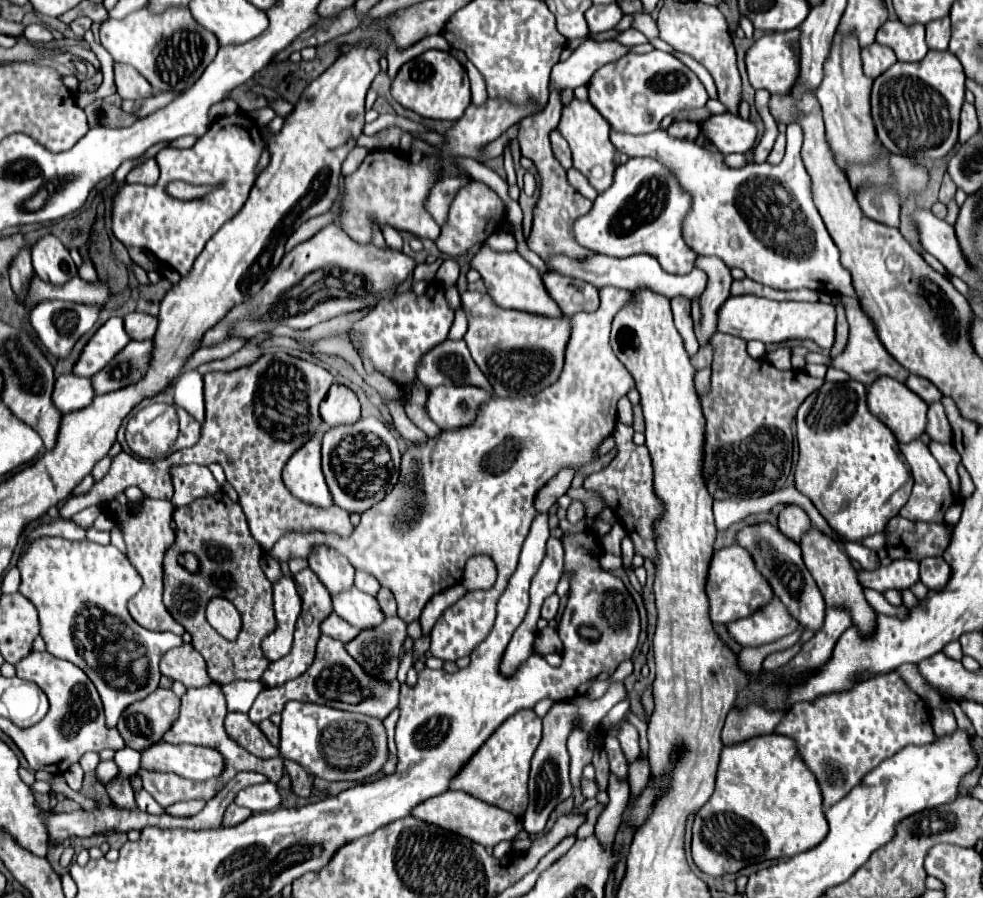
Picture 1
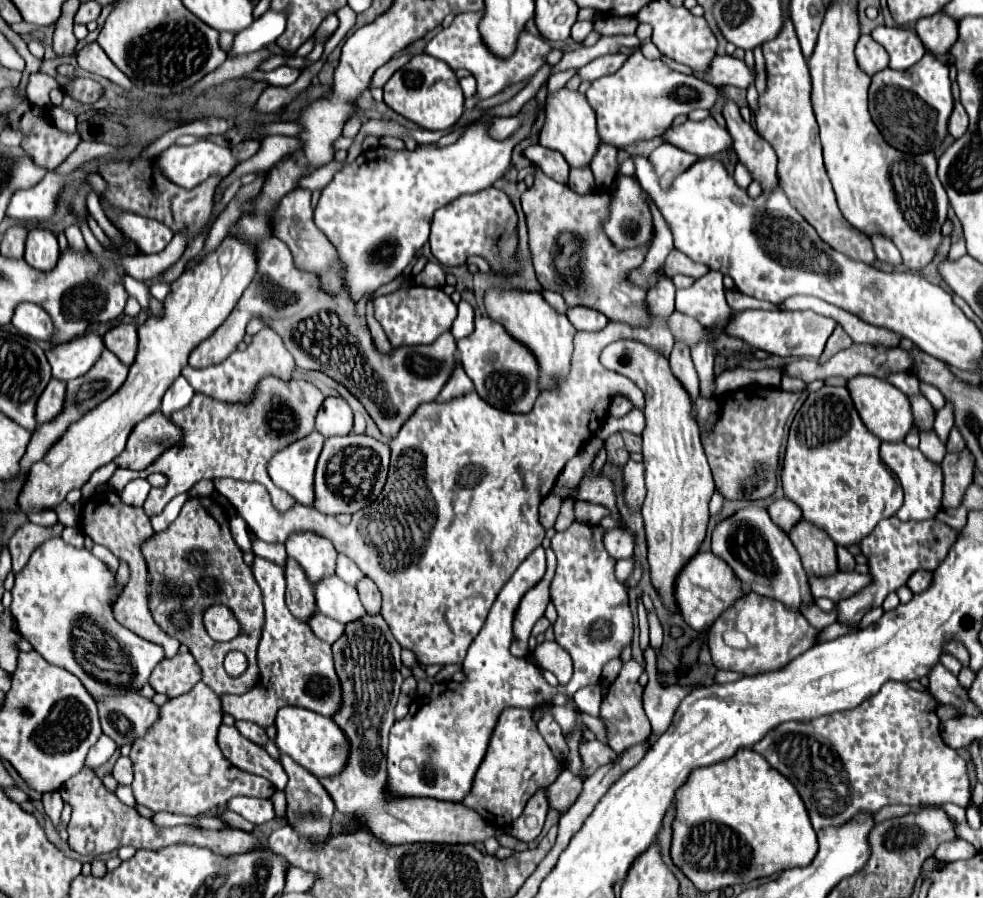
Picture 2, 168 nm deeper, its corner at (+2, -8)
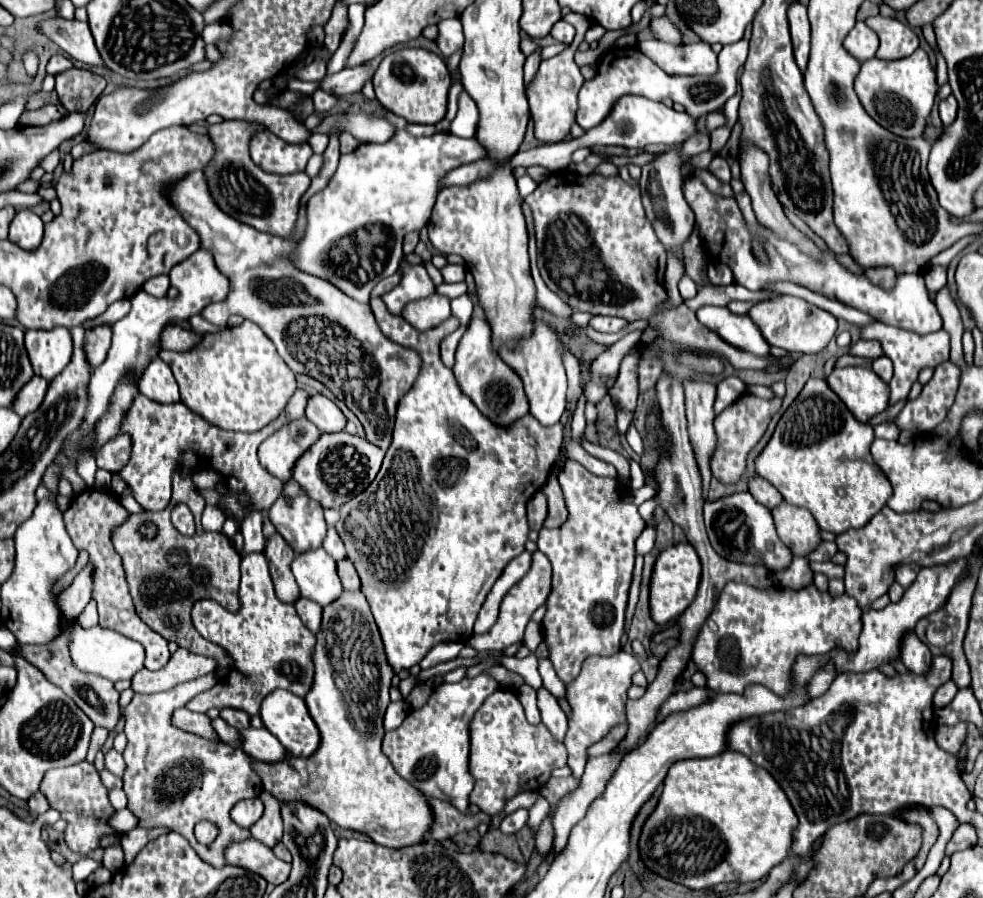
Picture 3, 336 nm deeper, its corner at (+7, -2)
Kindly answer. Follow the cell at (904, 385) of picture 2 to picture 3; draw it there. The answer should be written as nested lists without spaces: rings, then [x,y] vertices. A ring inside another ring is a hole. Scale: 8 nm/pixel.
[[[879,357],[879,359],[875,359],[873,361],[873,371],[883,379],[883,381],[891,381],[891,377],[893,377],[893,363],[891,363],[891,359],[889,357]]]

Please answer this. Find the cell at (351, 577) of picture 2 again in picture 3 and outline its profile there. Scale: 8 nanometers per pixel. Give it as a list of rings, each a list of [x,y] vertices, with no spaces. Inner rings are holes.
[[[329,527],[329,533],[323,541],[323,549],[335,559],[335,561],[343,561],[347,557],[347,551],[345,551],[345,545],[341,541],[341,537],[337,535],[337,531],[333,527]]]

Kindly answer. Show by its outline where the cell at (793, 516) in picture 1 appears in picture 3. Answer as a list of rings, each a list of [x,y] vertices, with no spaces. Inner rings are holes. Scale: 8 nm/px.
[[[755,477],[755,479],[749,481],[749,491],[755,497],[755,501],[759,501],[761,505],[765,505],[769,509],[775,509],[783,503],[781,493],[761,477]]]

